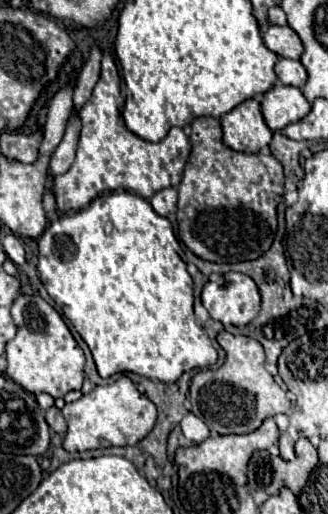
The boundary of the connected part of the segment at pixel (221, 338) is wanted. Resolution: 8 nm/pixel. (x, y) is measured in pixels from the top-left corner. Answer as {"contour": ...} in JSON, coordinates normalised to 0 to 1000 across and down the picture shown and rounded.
{"contour":[[[674,644],[662,652],[662,663],[686,679],[692,698],[662,722],[613,722],[582,737],[582,757],[576,757],[582,804],[595,804],[601,811],[619,811],[625,827],[668,846],[765,842],[814,811],[829,811],[854,839],[851,854],[857,854],[857,842],[869,839],[905,842],[905,856],[930,850],[887,823],[893,796],[869,761],[838,743],[832,730],[808,718],[802,671],[765,656],[710,652],[692,644]]]}

